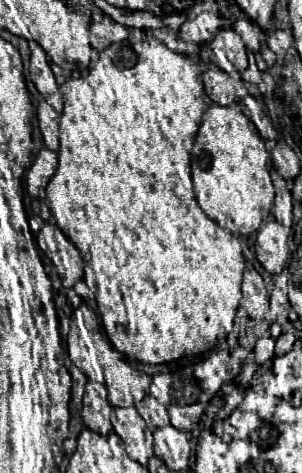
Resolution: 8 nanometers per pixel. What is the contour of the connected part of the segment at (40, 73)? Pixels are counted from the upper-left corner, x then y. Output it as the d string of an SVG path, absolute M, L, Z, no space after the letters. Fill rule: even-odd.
M33 46L31 50L31 64L29 64L29 74L33 78L33 84L37 86L37 90L43 94L43 98L57 110L61 112L63 108L63 96L59 92L59 86L47 66L47 58L41 46Z

